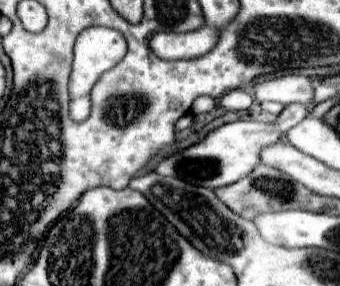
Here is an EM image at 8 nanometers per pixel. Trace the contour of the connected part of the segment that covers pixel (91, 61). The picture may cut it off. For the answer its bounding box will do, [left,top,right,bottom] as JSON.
[68,27,126,123]

